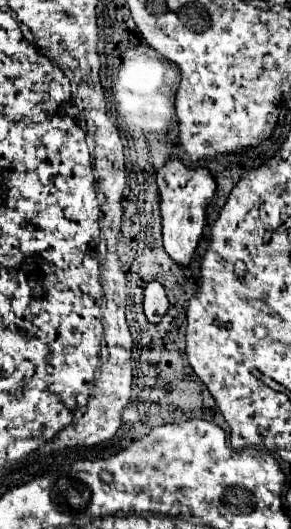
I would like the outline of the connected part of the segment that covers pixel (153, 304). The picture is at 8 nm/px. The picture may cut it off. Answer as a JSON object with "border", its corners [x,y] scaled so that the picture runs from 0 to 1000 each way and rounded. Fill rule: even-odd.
{"border":[[[512,533],[498,541],[498,567],[491,567],[491,582],[498,582],[498,597],[519,612],[546,612],[553,601],[567,597],[581,571],[574,571],[574,556],[567,544],[546,533]]]}

